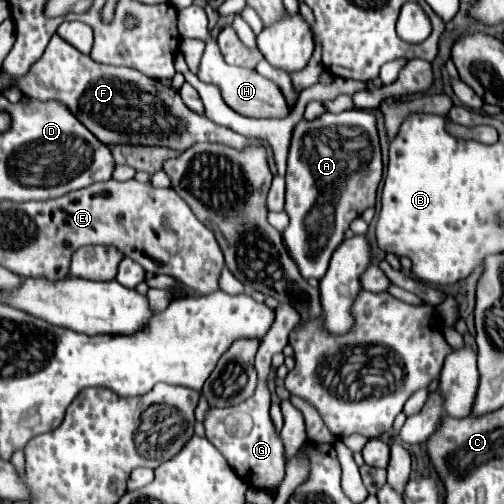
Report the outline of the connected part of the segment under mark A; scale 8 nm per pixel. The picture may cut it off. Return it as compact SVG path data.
M350 109L344 113L324 113L312 123L300 121L292 135L288 171L286 171L286 213L290 217L282 237L288 245L292 259L296 261L304 279L322 279L332 253L344 241L344 231L350 221L360 217L364 209L374 205L376 189L382 179L382 157L376 131L376 117L362 109Z

